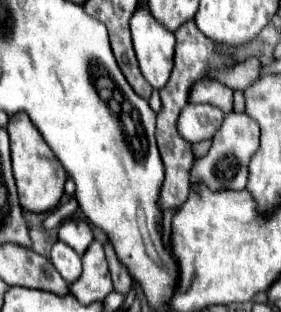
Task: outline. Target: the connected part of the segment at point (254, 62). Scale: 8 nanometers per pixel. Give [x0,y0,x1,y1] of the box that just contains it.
[214,58,262,90]

